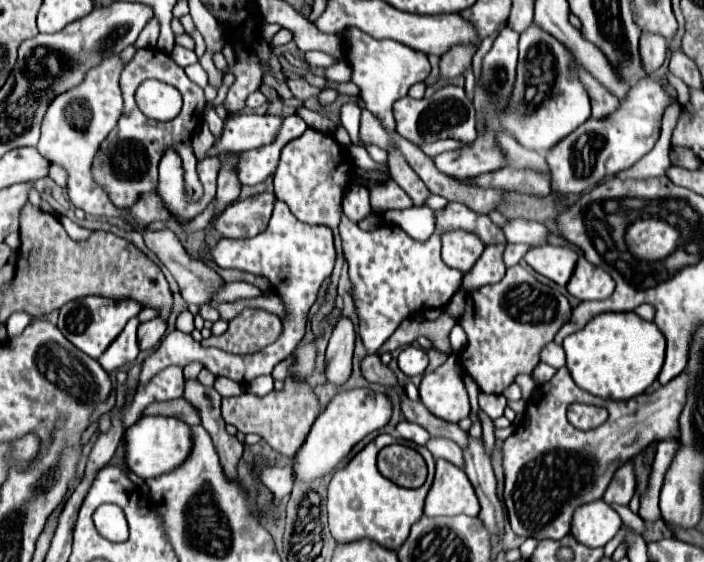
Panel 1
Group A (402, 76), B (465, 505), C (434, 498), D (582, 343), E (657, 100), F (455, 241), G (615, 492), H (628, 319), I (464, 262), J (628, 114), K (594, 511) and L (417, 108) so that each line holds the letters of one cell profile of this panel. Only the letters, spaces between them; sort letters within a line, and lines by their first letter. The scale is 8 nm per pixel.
A
B C
D H
E J
F I
G
K
L

